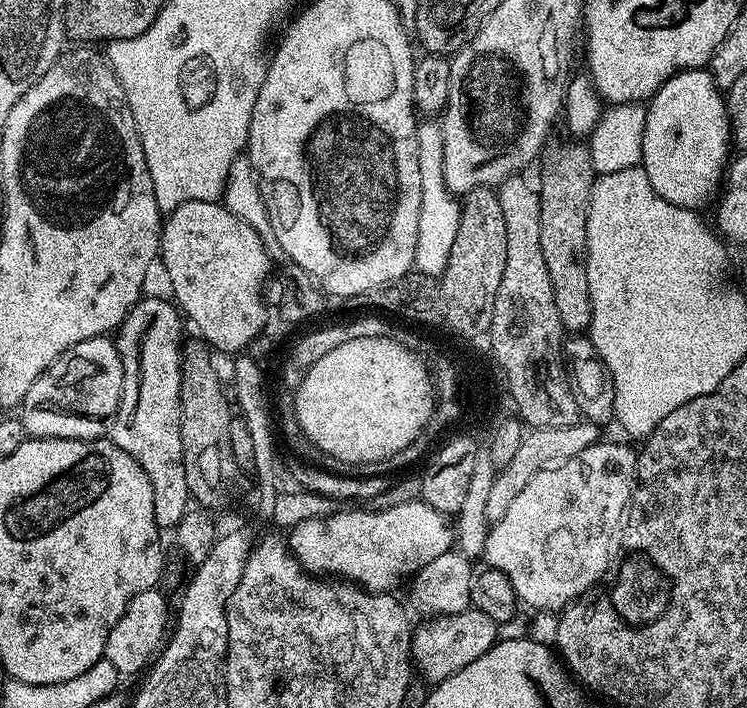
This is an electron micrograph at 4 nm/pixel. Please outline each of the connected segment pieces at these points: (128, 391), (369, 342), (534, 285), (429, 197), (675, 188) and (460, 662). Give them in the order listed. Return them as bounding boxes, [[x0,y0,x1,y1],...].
[[110,296,190,530],[294,337,434,466],[492,174,581,429],[415,123,460,276],[642,70,730,210],[410,606,498,685]]

